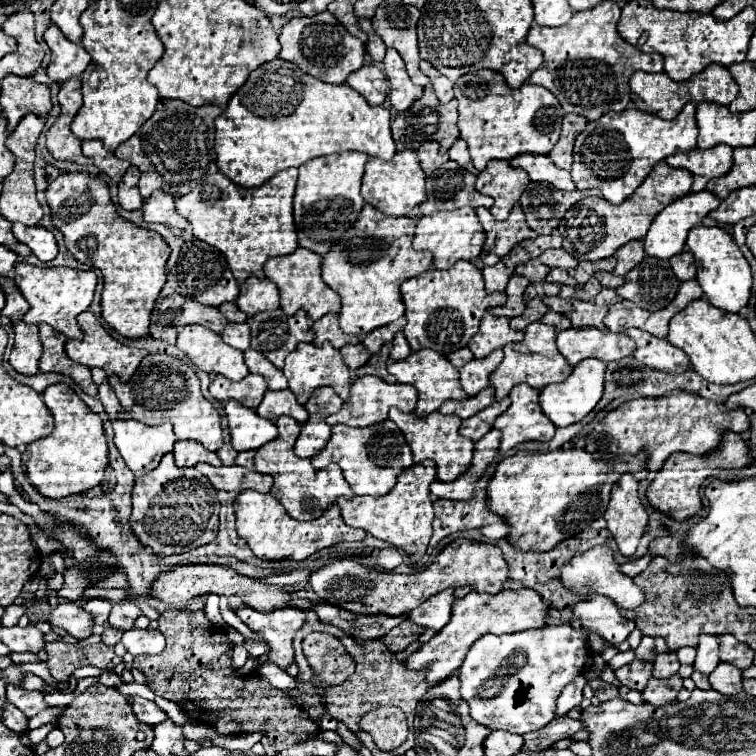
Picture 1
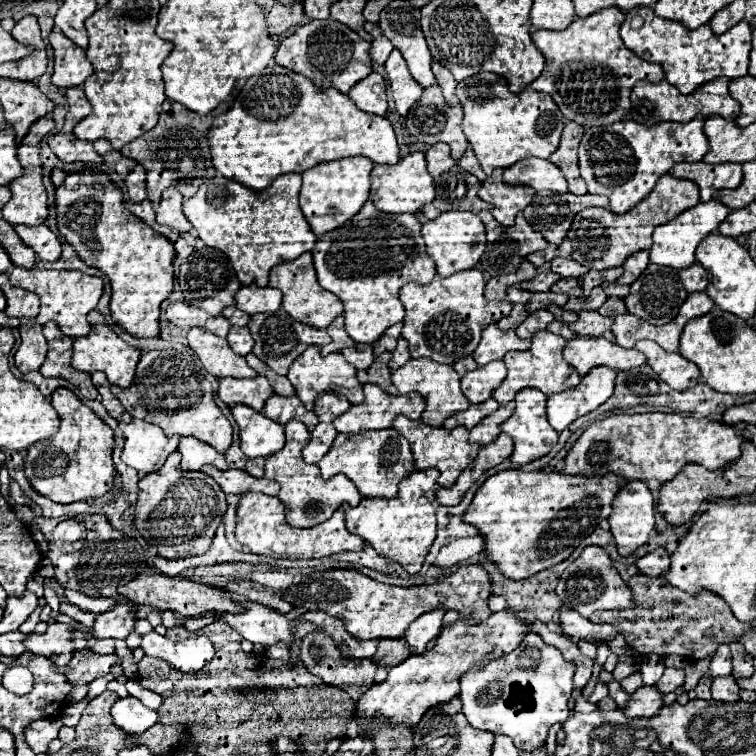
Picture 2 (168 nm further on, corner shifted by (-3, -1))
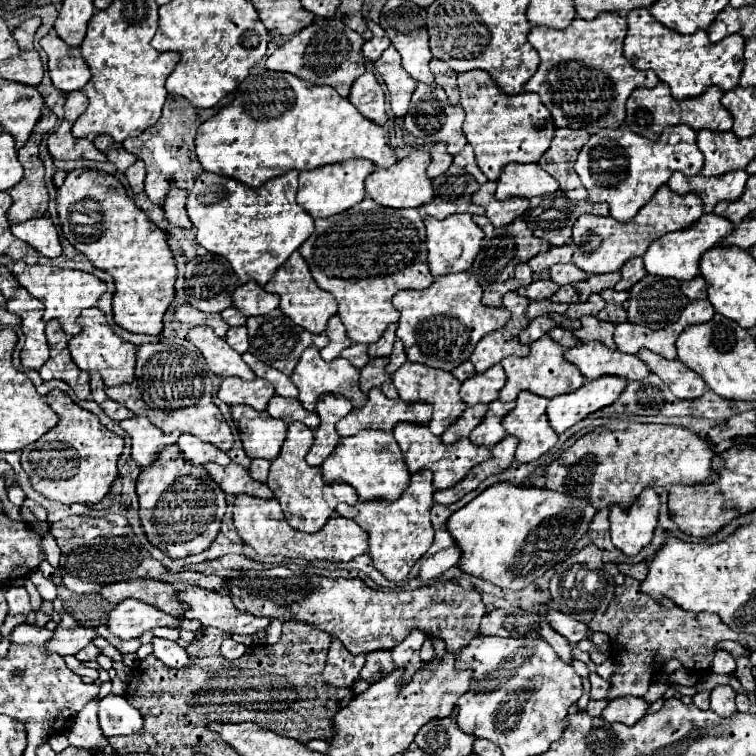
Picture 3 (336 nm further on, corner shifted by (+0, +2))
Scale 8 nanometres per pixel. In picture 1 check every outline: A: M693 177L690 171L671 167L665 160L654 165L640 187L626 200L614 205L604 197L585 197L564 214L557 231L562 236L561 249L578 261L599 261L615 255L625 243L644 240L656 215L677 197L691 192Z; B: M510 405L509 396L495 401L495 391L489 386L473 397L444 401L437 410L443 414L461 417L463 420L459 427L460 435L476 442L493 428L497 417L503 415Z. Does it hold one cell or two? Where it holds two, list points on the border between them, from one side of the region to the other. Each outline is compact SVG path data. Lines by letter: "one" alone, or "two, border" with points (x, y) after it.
A: one
B: two, border (494, 401), (478, 411), (463, 420)

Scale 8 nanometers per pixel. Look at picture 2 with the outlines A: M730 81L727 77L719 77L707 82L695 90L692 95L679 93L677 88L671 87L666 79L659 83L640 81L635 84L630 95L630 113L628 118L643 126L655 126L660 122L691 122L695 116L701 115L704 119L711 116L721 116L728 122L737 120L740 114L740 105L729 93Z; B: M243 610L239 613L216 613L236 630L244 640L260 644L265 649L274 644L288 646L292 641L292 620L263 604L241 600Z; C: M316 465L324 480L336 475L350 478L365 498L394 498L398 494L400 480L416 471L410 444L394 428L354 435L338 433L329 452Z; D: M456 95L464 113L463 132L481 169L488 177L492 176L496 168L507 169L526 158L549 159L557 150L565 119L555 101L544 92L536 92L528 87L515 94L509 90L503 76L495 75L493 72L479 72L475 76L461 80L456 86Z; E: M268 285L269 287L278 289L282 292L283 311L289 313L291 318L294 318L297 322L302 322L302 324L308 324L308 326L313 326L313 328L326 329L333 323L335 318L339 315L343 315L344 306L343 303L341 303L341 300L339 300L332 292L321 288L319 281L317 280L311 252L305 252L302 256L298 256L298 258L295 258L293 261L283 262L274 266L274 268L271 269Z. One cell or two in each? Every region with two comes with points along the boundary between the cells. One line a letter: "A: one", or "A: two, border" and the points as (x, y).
A: one
B: one
C: one
D: one
E: one

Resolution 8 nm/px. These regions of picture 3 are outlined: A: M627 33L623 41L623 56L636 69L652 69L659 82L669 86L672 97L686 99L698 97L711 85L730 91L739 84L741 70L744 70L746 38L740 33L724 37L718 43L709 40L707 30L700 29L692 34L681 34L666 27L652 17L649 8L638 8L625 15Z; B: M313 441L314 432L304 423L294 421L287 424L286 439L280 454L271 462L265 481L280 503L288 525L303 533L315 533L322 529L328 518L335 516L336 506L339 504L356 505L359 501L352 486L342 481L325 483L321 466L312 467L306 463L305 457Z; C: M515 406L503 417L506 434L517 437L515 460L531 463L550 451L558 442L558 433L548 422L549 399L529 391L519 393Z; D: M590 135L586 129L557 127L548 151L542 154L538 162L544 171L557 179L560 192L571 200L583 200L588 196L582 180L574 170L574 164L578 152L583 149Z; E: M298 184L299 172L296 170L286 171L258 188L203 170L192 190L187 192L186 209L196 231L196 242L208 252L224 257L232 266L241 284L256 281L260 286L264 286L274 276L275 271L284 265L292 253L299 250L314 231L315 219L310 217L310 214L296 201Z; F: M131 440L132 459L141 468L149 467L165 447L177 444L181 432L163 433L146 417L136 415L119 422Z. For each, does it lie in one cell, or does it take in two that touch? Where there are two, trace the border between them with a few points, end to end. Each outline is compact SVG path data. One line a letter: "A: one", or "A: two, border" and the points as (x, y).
A: one
B: one
C: one
D: one
E: one
F: one

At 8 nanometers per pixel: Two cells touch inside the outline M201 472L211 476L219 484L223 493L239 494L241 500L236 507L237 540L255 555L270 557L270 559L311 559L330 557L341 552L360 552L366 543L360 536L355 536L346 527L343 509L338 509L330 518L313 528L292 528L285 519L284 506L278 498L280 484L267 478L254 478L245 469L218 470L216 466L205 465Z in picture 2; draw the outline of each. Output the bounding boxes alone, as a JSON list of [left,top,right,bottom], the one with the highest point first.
[[201,465,280,497],[236,492,366,559]]

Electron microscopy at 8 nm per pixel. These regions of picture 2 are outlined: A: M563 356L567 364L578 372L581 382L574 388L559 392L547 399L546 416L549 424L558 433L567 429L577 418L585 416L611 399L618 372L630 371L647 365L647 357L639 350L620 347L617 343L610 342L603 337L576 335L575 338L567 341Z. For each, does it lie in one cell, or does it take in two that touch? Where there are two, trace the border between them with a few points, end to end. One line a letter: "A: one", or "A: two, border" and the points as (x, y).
A: two, border (617, 373), (611, 367), (597, 366), (581, 377)

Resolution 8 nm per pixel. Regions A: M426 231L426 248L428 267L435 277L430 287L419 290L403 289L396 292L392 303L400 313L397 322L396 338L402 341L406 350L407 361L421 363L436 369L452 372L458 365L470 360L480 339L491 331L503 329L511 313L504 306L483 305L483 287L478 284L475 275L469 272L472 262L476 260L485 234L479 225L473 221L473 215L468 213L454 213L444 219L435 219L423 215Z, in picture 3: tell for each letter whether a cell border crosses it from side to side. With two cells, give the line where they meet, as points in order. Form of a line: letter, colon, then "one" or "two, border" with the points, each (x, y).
A: two, border (468, 270), (444, 274), (435, 278)

